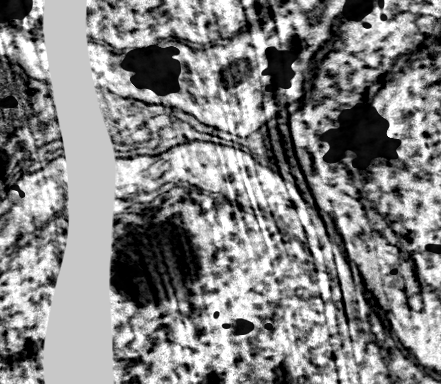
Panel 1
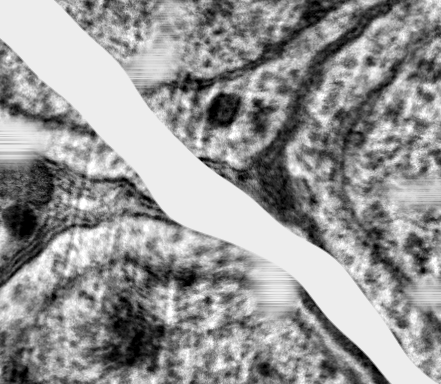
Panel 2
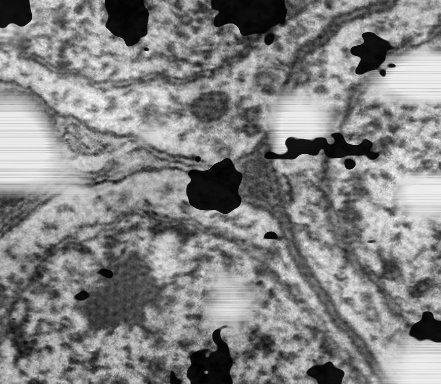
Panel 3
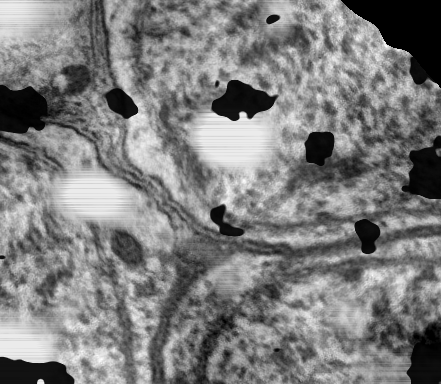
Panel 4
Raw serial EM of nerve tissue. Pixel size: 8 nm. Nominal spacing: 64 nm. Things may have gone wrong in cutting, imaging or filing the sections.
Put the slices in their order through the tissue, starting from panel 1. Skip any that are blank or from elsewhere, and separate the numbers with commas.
1, 3, 2, 4

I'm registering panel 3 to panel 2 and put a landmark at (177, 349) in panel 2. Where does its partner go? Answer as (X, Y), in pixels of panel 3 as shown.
(166, 305)

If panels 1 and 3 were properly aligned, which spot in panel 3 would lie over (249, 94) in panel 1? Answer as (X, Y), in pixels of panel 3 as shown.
(231, 126)

